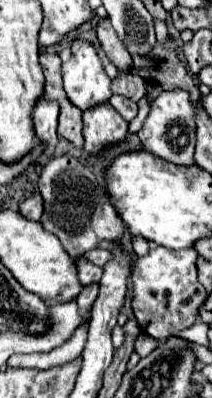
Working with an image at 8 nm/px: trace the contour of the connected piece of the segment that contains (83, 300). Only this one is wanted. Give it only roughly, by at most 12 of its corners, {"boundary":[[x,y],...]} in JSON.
{"boundary":[[89,284],[77,296],[77,306],[89,322],[99,284]]}

